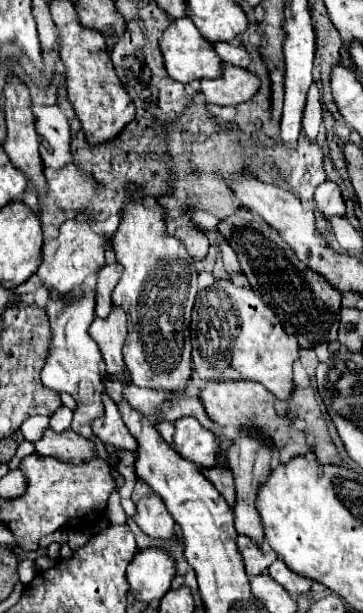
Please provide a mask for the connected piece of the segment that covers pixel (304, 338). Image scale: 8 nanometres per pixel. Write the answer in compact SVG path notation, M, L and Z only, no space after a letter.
M240 207L234 211L234 215L222 219L218 223L218 233L230 243L230 247L236 251L238 259L240 259L240 267L248 279L248 283L252 285L252 289L258 295L264 295L264 301L268 303L268 307L276 313L280 325L284 327L284 331L288 335L294 335L298 339L298 345L302 349L310 349L318 345L318 337L322 337L322 341L330 343L334 339L338 339L338 325L340 325L340 291L330 285L328 281L324 281L324 277L316 275L312 269L308 269L298 257L296 253L292 253L292 247L280 237L280 233L276 233L276 229L272 229L260 215Z

